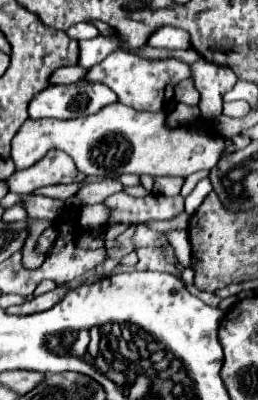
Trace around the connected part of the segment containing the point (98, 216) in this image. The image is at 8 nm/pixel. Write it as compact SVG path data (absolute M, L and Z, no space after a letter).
M86 205L82 207L82 215L80 215L80 225L84 229L92 229L98 227L106 221L106 207L104 205Z

